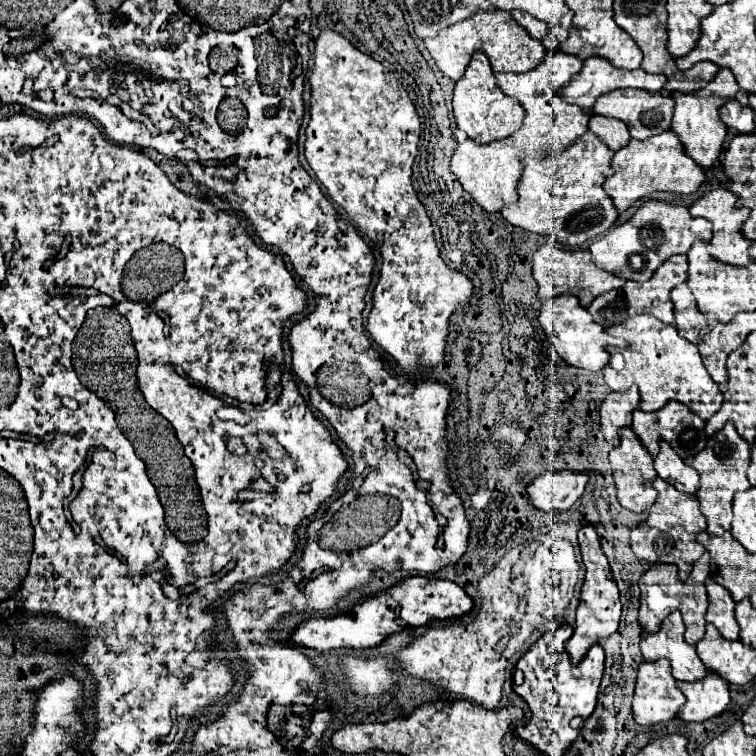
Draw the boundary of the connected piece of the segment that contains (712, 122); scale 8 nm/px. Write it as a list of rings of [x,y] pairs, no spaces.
[[[720,68],[712,82],[704,90],[698,90],[696,94],[672,94],[676,106],[674,106],[674,118],[672,118],[672,130],[680,136],[684,150],[690,158],[694,158],[700,166],[708,168],[718,158],[724,138],[728,134],[728,128],[724,122],[720,122],[718,108],[728,102],[728,98],[736,98],[740,92],[740,86],[736,86],[736,78],[732,78],[732,72],[728,68]]]

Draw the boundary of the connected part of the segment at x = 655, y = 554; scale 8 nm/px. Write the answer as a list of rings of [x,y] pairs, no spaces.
[[[654,478],[652,486],[658,490],[658,498],[650,508],[648,518],[632,530],[632,540],[630,540],[632,552],[636,552],[640,560],[646,560],[650,564],[658,564],[658,562],[676,564],[678,578],[686,580],[688,574],[692,572],[692,564],[704,554],[704,548],[696,542],[696,534],[706,530],[704,514],[700,512],[694,494],[678,492],[672,484],[664,482],[662,478]]]

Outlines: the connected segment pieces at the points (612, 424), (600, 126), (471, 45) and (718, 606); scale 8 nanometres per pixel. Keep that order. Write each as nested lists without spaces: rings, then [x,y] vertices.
[[[610,392],[600,406],[600,428],[606,440],[614,446],[620,444],[620,428],[632,424],[632,402],[626,400],[626,394]]]
[[[594,114],[590,118],[590,124],[588,124],[588,130],[592,134],[596,134],[610,150],[620,150],[628,144],[630,140],[630,134],[628,134],[628,128],[624,122],[616,120],[616,118],[608,118],[608,116],[598,116]]]
[[[480,10],[472,14],[472,18],[440,30],[436,38],[424,40],[424,44],[440,70],[452,80],[458,80],[464,74],[464,68],[476,50],[482,50],[490,58],[494,72],[528,72],[534,70],[546,56],[542,42],[530,38],[528,32],[512,18],[512,14],[504,10]]]
[[[712,578],[706,580],[706,590],[708,590],[708,612],[706,612],[706,622],[714,624],[720,634],[728,640],[738,640],[740,628],[734,616],[734,606],[736,602],[728,594],[728,590],[720,584],[716,584]]]

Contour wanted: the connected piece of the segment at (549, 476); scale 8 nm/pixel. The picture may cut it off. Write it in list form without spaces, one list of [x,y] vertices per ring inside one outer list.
[[[546,472],[528,486],[528,494],[536,508],[544,512],[564,512],[582,496],[586,484],[586,472]]]

